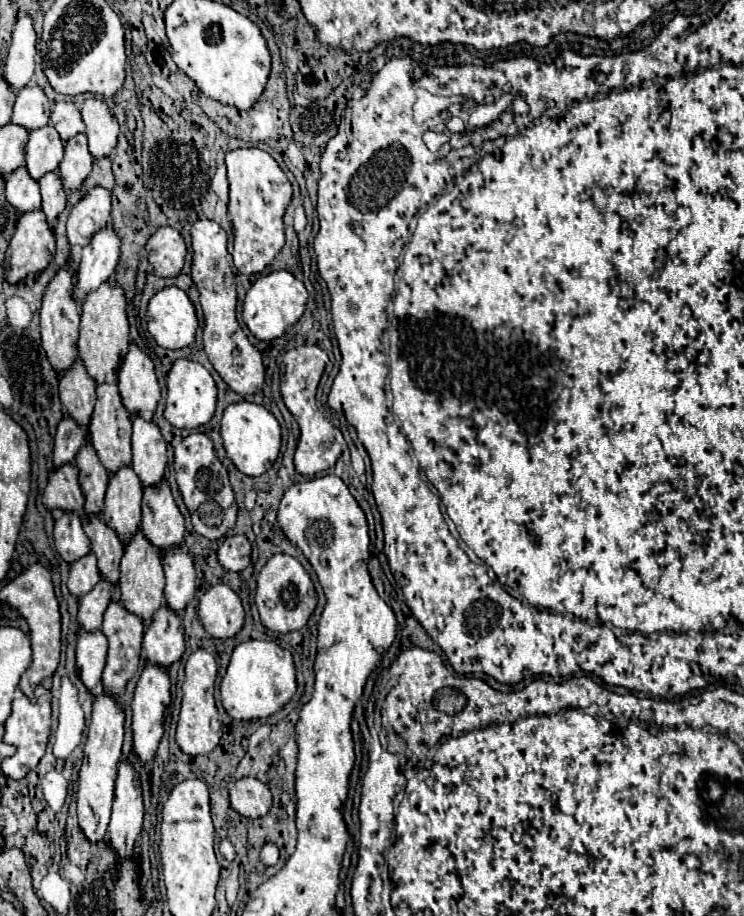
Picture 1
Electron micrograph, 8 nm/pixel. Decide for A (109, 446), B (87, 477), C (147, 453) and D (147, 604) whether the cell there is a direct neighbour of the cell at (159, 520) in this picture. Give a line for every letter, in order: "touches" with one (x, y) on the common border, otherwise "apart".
A: apart
B: apart
C: touches (155, 482)
D: touches (151, 541)

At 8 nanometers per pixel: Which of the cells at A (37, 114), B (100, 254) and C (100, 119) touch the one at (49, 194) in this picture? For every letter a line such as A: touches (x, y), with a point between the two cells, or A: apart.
A: apart
B: apart
C: apart

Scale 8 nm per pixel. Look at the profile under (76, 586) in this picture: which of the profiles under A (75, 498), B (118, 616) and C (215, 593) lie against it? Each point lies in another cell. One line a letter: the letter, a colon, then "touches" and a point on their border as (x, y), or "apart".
A: apart
B: apart
C: apart

